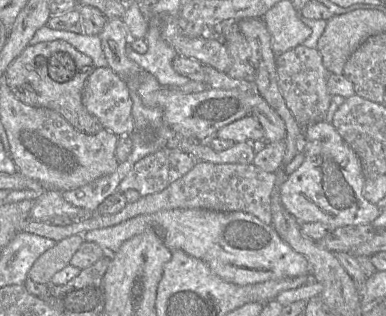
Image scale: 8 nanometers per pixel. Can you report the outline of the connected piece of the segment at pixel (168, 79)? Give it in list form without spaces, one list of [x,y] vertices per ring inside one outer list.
[[[151,22],[145,41],[148,50],[145,54],[135,52],[131,47],[131,39],[126,46],[127,57],[141,68],[151,73],[164,87],[180,88],[190,80],[178,74],[172,66],[176,51],[161,37],[160,29]]]

